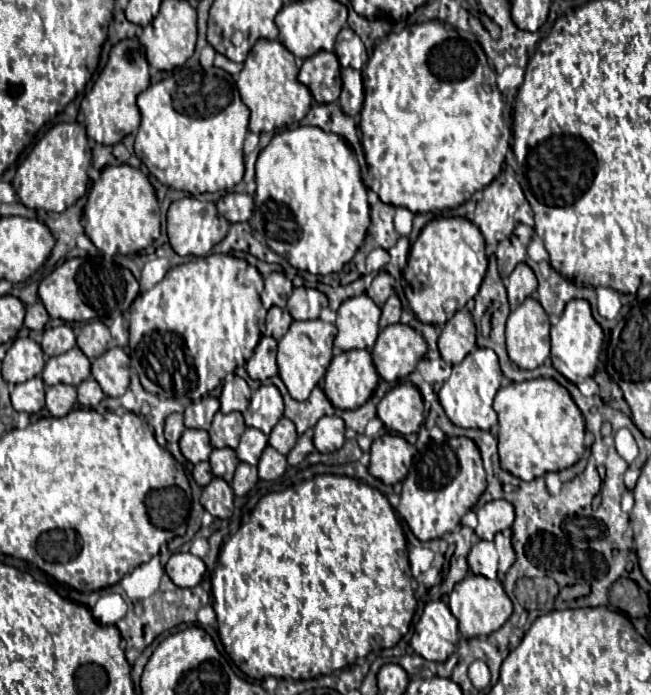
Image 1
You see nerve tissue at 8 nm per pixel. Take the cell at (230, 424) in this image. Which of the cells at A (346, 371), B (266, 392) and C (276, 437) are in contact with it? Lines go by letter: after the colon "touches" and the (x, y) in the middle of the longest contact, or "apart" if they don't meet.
A: apart
B: touches (243, 420)
C: apart

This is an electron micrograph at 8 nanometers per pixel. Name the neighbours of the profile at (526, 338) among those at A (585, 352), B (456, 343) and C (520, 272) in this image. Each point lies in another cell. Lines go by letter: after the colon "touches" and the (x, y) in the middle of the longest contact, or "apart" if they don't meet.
A: touches (550, 341)
B: apart
C: touches (523, 301)

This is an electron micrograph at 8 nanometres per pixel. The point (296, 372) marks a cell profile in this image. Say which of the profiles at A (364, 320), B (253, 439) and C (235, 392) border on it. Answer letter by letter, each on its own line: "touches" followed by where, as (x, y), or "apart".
A: touches (335, 334)
B: apart
C: apart

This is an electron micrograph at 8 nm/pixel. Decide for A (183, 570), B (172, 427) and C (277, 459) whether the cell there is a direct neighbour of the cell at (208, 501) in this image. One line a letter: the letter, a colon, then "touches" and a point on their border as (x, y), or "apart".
A: apart
B: apart
C: apart

